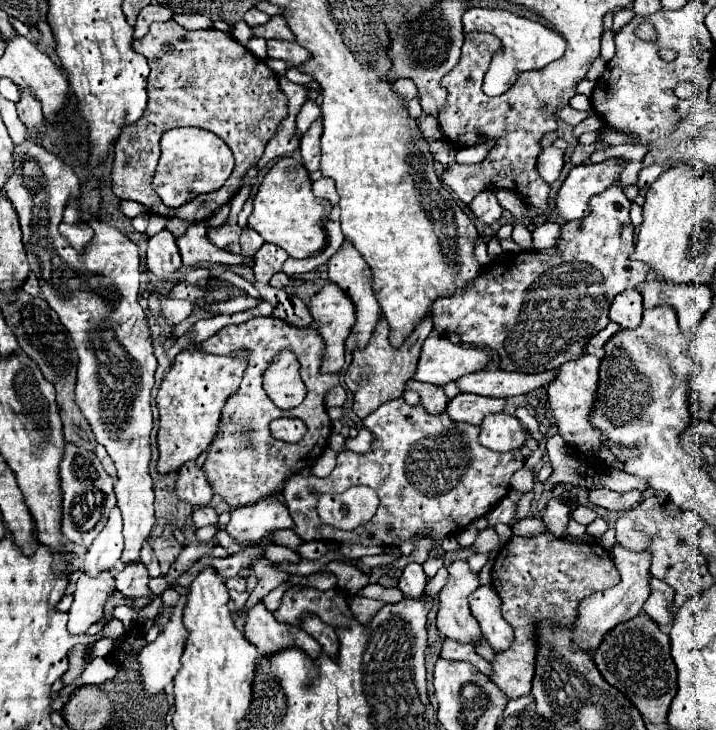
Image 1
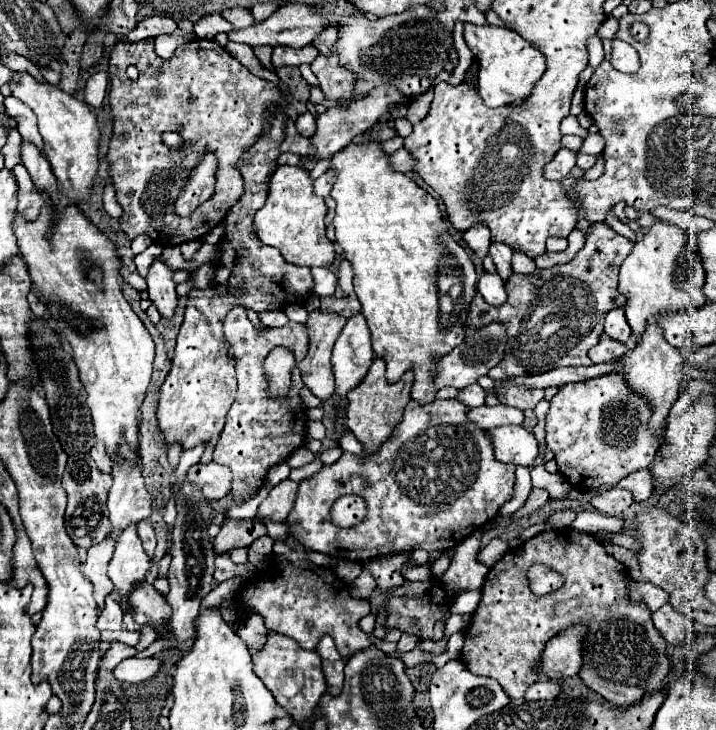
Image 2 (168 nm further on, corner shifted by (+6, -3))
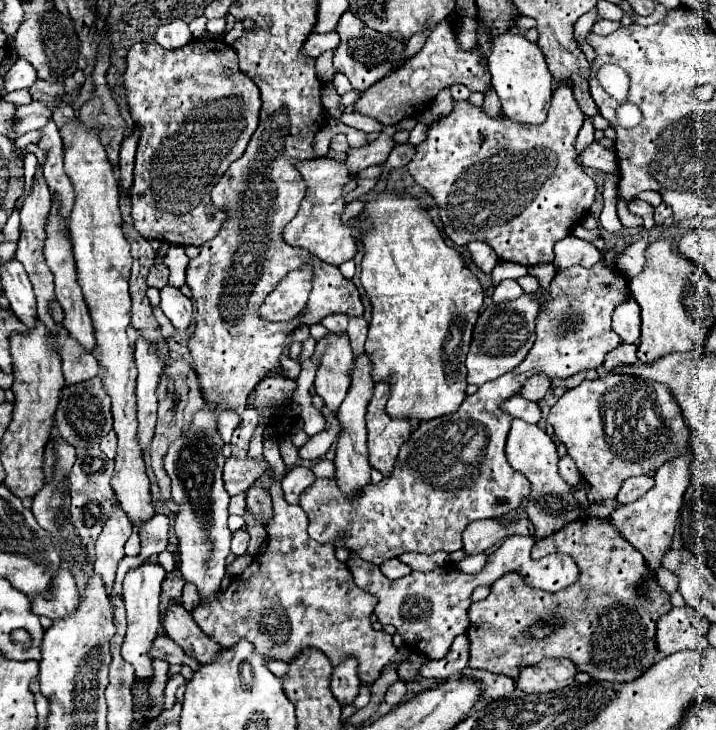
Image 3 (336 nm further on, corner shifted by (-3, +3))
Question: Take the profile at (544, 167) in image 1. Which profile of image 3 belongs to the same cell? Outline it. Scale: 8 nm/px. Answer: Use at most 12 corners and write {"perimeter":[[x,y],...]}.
{"perimeter":[[592,143],[582,155],[582,167],[604,169],[618,183],[614,149]]}

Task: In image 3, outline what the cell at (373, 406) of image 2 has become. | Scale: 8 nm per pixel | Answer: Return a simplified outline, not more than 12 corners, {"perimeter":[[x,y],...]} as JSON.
{"perimeter":[[376,383],[368,403],[370,465],[388,477],[400,445],[406,419],[386,413],[390,385]]}

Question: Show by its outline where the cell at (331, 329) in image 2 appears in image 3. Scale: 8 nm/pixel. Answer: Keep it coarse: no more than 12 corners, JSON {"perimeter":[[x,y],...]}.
{"perimeter":[[348,335],[316,345],[314,389],[338,413],[354,361]]}

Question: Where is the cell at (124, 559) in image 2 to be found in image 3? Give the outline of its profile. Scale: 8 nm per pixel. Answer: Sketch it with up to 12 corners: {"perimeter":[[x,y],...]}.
{"perimeter":[[162,565],[124,577],[128,631],[122,657],[138,681],[154,675],[150,649],[160,631]]}

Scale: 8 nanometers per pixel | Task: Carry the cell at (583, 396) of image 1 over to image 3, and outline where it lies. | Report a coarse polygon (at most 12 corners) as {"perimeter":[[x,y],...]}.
{"perimeter":[[626,373],[582,381],[546,419],[592,485],[684,455],[670,389]]}

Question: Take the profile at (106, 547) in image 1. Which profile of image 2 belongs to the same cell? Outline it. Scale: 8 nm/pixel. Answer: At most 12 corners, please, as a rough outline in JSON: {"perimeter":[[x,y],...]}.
{"perimeter":[[125,445],[107,499],[115,543],[151,513],[139,459]]}

